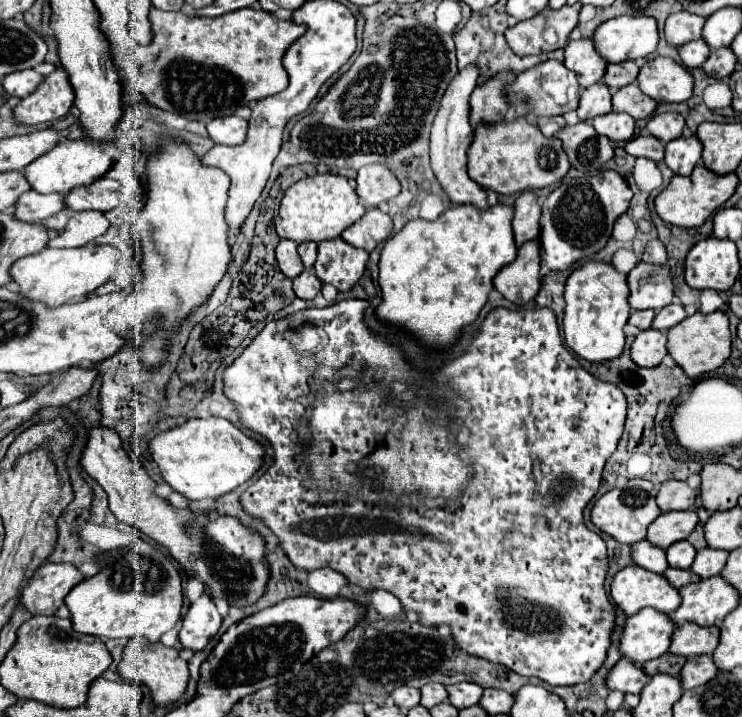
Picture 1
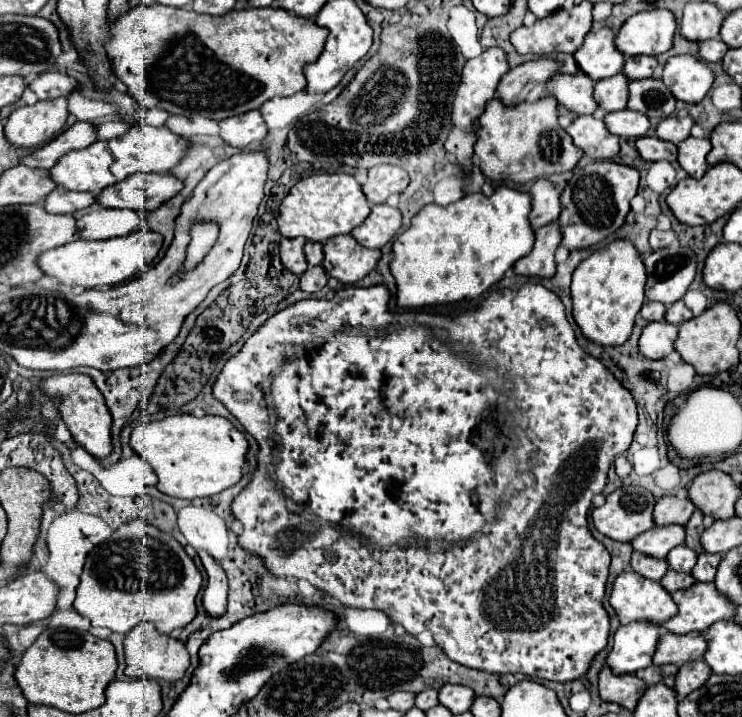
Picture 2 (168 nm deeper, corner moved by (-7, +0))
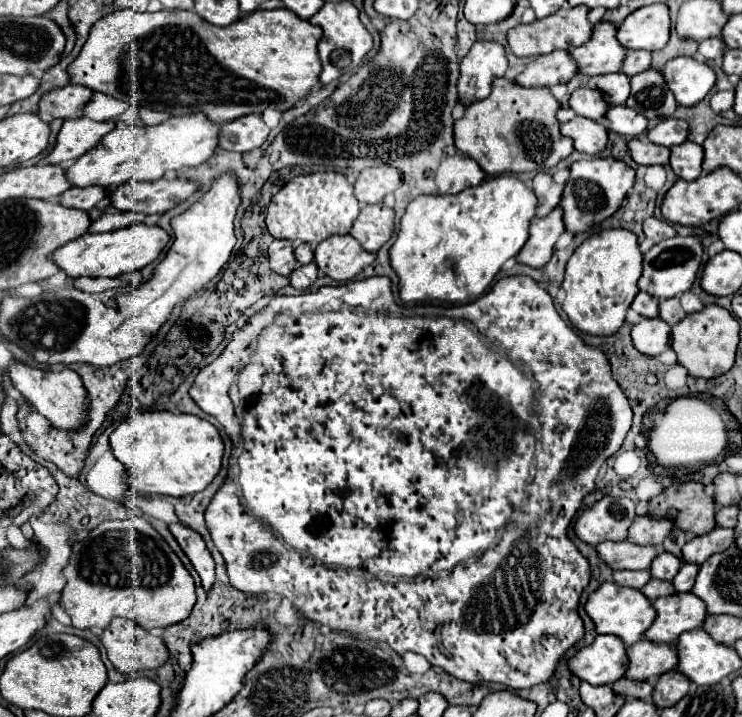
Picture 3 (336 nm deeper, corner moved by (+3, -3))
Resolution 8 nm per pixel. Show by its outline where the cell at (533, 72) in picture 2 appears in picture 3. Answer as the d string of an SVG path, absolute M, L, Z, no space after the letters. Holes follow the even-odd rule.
M556 49L548 55L536 57L524 73L516 77L518 85L524 87L550 87L558 83L568 83L578 75L578 65L568 51Z

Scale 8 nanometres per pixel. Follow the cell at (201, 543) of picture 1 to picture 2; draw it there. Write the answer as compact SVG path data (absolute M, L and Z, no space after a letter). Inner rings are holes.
M54 374L40 382L40 388L48 396L62 398L60 402L60 414L66 422L76 446L84 448L88 454L92 454L96 460L106 460L112 454L112 416L104 404L104 398L100 390L94 386L92 378L86 374Z

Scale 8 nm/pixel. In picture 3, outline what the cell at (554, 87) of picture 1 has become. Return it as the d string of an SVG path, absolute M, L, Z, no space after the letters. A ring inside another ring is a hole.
M584 87L584 89L576 89L570 97L570 107L582 115L582 117L588 117L588 119L594 119L594 121L600 121L606 111L608 111L608 101L604 99L604 95L598 91L598 89L590 89L590 87Z

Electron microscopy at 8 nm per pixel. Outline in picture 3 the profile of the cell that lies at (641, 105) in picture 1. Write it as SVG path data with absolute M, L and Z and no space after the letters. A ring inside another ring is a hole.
M650 67L632 77L632 93L626 101L628 107L644 113L648 119L670 117L674 113L674 95L668 89L662 69Z

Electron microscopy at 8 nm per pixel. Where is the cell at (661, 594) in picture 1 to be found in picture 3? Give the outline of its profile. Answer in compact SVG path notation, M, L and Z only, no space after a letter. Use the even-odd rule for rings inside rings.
M614 581L602 583L586 601L584 605L588 617L594 621L596 633L600 635L616 635L622 639L626 647L634 645L638 639L642 639L644 631L652 625L656 619L656 611L652 609L652 603L644 597L642 591L628 589L628 587L618 587Z

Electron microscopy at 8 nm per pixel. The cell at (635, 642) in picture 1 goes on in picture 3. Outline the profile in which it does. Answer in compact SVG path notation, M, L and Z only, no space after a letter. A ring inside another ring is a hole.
M598 635L590 645L572 655L566 665L580 681L590 685L612 685L624 675L624 665L628 665L624 653L626 647L618 637Z

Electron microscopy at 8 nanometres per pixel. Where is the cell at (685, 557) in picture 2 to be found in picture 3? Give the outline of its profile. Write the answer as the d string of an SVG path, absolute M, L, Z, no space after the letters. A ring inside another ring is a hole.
M662 551L658 557L654 557L652 565L650 565L650 573L654 579L660 579L660 581L672 581L680 569L680 559L672 553L666 553Z

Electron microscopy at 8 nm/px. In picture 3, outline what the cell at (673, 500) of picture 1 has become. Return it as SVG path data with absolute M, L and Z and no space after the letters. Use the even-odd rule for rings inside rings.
M638 517L628 529L628 541L634 545L662 545L670 529L672 529L672 521Z

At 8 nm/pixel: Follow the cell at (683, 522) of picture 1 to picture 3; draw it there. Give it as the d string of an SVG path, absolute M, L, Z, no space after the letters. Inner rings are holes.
M606 541L606 543L596 545L596 553L614 571L616 569L634 571L634 569L648 569L658 549L652 545L646 545L646 547L632 545L630 541L620 541L620 543Z

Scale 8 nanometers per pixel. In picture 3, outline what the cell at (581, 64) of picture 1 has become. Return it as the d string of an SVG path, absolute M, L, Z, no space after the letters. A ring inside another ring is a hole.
M600 21L594 25L592 39L572 51L580 73L584 75L604 75L622 69L626 49L616 39L616 25L610 21Z

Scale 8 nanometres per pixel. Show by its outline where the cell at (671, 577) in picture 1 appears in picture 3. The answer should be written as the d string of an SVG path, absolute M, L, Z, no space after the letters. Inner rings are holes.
M650 579L640 591L642 591L650 601L654 601L654 599L658 599L658 597L666 597L666 595L676 593L676 591L672 589L672 583L668 583L668 581L656 581L656 579Z

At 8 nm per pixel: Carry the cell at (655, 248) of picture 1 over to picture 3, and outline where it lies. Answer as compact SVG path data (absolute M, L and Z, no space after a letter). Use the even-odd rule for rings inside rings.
M648 217L644 221L644 233L648 239L654 239L654 241L660 241L660 239L666 239L666 237L674 237L676 231L674 227L664 221L664 219L656 219L656 217Z

